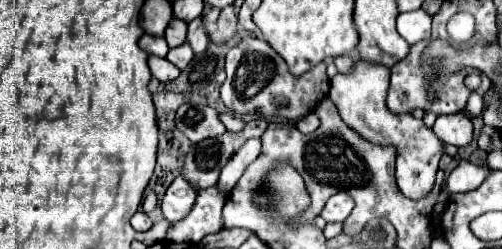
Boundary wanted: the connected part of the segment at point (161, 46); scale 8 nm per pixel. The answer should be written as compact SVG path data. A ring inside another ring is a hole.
M143 34L141 40L139 40L139 46L149 52L149 54L155 54L155 56L161 56L165 58L167 52L169 52L169 46L167 46L167 40L163 36L151 36L151 34Z

